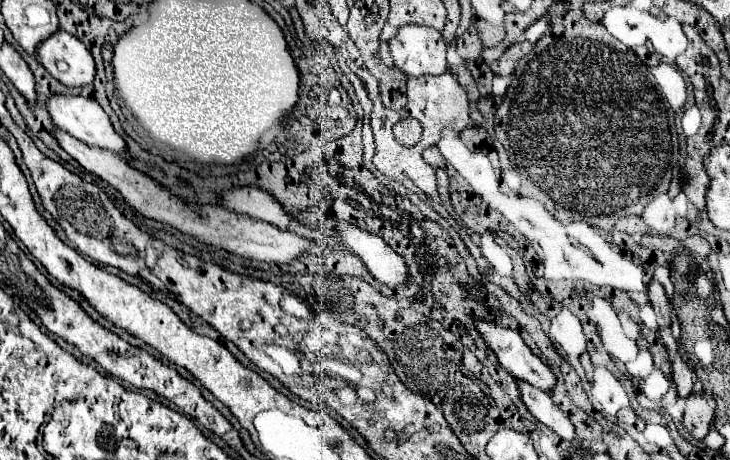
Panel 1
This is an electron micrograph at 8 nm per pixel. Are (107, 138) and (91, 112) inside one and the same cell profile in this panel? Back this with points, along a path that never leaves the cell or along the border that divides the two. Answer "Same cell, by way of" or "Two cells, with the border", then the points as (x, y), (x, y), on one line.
Same cell, by way of (95, 128)

